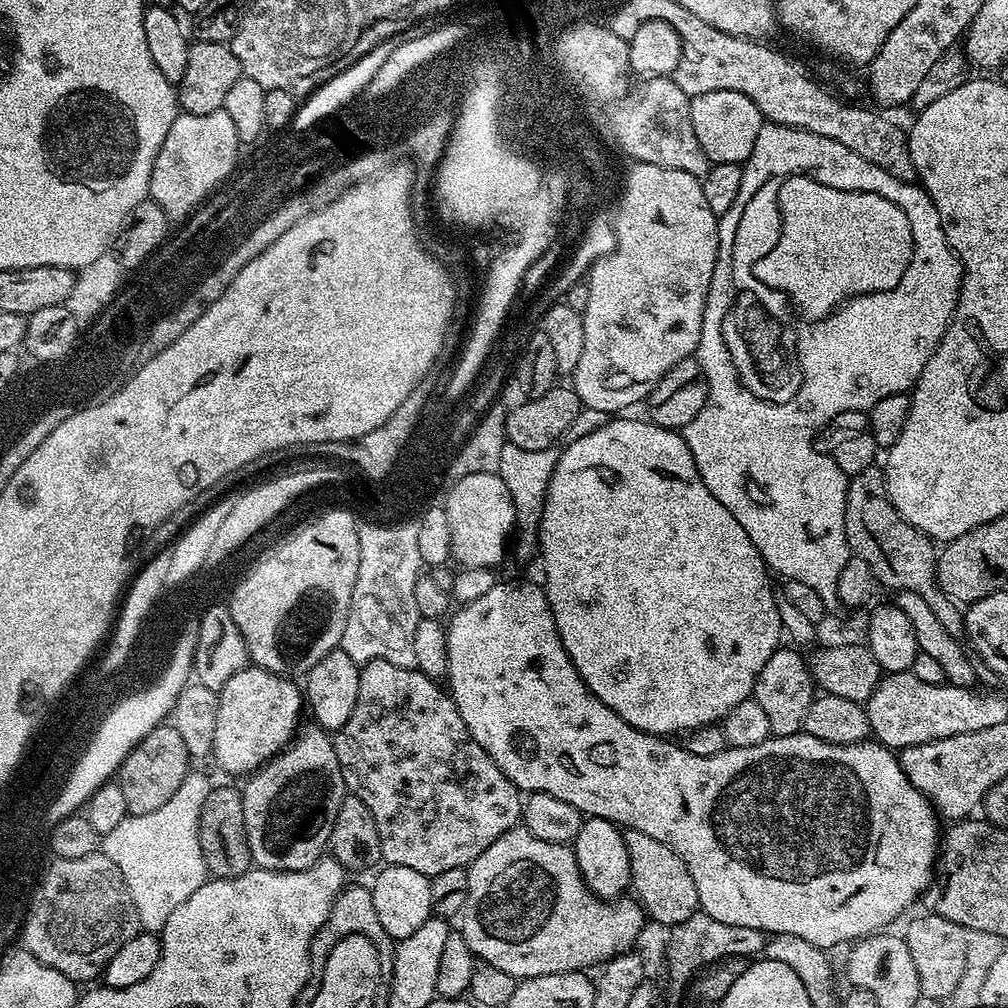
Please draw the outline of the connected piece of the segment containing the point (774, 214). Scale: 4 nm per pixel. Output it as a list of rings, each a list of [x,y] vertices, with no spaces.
[[[792,168],[792,172],[768,172],[768,180],[760,180],[760,188],[744,200],[744,208],[740,208],[740,216],[736,216],[736,232],[732,232],[732,248],[728,248],[728,308],[724,308],[724,316],[720,316],[720,344],[724,344],[724,352],[728,352],[728,364],[732,364],[732,376],[736,376],[736,384],[740,384],[740,392],[748,392],[752,400],[760,400],[760,404],[768,404],[768,408],[788,408],[800,392],[804,392],[804,340],[820,328],[820,324],[828,324],[832,316],[840,316],[848,304],[856,304],[856,300],[868,300],[868,296],[892,296],[900,284],[904,284],[904,276],[912,272],[912,260],[916,260],[916,232],[912,232],[912,220],[908,220],[908,212],[892,200],[892,196],[884,196],[884,192],[872,192],[872,188],[836,188],[836,184],[824,184],[816,172],[808,172],[808,168]]]

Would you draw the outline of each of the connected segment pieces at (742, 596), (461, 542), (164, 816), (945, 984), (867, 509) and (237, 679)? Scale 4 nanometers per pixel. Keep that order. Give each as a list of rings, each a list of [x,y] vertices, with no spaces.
[[[609,418],[602,426],[598,426],[598,430],[594,430],[590,434],[586,434],[577,440],[571,440],[563,445],[558,462],[552,471],[552,477],[548,483],[548,489],[544,495],[544,509],[542,510],[542,518],[540,519],[540,527],[538,529],[538,539],[540,541],[539,559],[544,559],[544,580],[542,579],[542,587],[544,593],[548,596],[548,605],[552,611],[554,622],[558,626],[558,634],[564,643],[564,649],[568,651],[568,657],[572,660],[572,665],[578,670],[578,674],[586,682],[586,686],[598,698],[602,698],[602,702],[606,702],[606,706],[610,706],[610,710],[614,710],[614,714],[618,714],[618,718],[622,718],[626,722],[630,722],[630,726],[634,726],[638,730],[648,732],[652,736],[663,736],[665,738],[675,737],[675,732],[687,734],[697,728],[705,728],[707,724],[714,724],[723,721],[729,712],[741,704],[742,701],[749,699],[752,695],[752,688],[756,685],[758,674],[762,670],[762,666],[766,666],[770,654],[774,654],[776,649],[781,647],[782,627],[778,616],[778,607],[775,605],[776,592],[772,584],[768,581],[770,577],[770,569],[764,563],[762,554],[758,554],[758,550],[754,546],[754,542],[750,542],[750,534],[746,534],[746,530],[742,530],[742,525],[738,523],[738,518],[734,518],[734,514],[730,514],[730,510],[726,510],[726,506],[722,506],[722,502],[718,502],[718,498],[714,498],[714,494],[710,494],[710,490],[706,490],[706,482],[702,482],[702,474],[698,474],[698,466],[694,462],[694,454],[690,454],[690,446],[686,446],[683,435],[679,431],[671,428],[663,428],[657,424],[653,424],[647,418],[641,420],[620,420],[624,418]]]
[[[496,473],[466,474],[466,478],[455,481],[448,492],[448,501],[443,505],[450,522],[450,546],[452,560],[464,568],[495,569],[510,544],[516,527],[516,511],[506,490],[506,482]]]
[[[189,771],[182,786],[174,790],[170,802],[165,802],[159,810],[150,810],[150,814],[129,815],[102,837],[104,856],[118,866],[130,890],[130,898],[134,898],[143,931],[159,933],[166,918],[170,918],[209,875],[200,845],[200,815],[202,802],[206,802],[213,786],[206,773]]]
[[[923,914],[908,924],[908,932],[903,933],[906,946],[910,950],[910,958],[914,958],[914,966],[918,970],[918,986],[921,997],[927,1000],[944,1002],[958,986],[966,968],[966,944],[968,929],[958,926],[958,922],[950,922],[950,918]]]
[[[873,466],[850,477],[844,525],[851,555],[862,558],[870,566],[877,585],[885,584],[896,592],[918,594],[924,599],[926,606],[934,610],[938,622],[946,626],[951,636],[964,636],[964,612],[956,601],[942,594],[936,584],[937,549],[933,541],[923,536],[914,526],[907,524],[888,501],[888,493],[884,490],[883,467]]]
[[[255,666],[246,667],[238,674],[234,674],[234,678],[230,678],[230,682],[226,682],[226,686],[218,693],[217,724],[214,726],[211,759],[216,759],[226,771],[243,777],[255,772],[265,762],[277,756],[283,748],[288,747],[302,724],[302,692],[297,685],[295,688],[292,684],[295,683],[287,676],[279,676],[270,670]]]

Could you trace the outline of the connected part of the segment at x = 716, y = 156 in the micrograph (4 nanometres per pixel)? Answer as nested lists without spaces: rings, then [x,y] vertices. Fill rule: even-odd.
[[[714,90],[710,94],[698,94],[691,97],[694,134],[712,164],[743,165],[758,142],[758,130],[762,117],[758,106],[746,94],[734,90]]]

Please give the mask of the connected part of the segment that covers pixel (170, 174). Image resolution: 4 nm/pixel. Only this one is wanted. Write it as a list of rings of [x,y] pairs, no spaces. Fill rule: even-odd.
[[[222,110],[214,114],[190,114],[181,111],[176,117],[174,126],[170,126],[170,134],[166,134],[166,142],[162,142],[156,155],[150,174],[148,195],[168,215],[169,221],[183,221],[196,212],[223,185],[226,174],[232,169],[232,161],[239,157],[241,152],[242,141],[238,138],[238,130],[234,130],[230,114]]]

